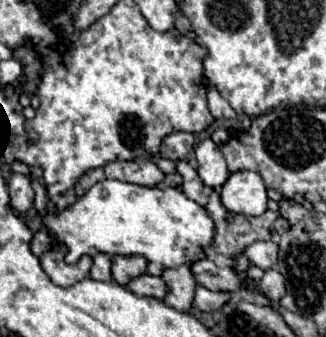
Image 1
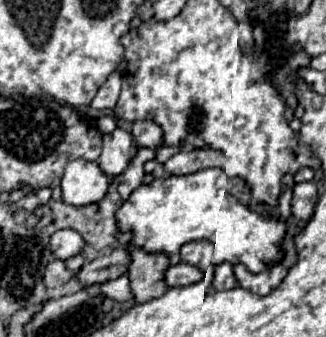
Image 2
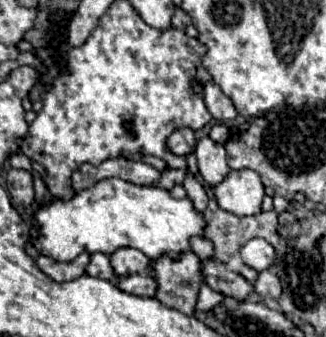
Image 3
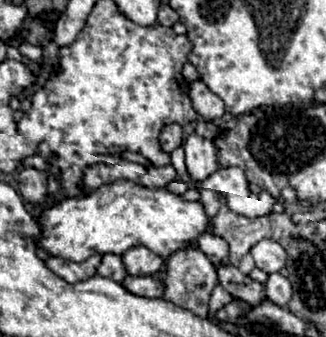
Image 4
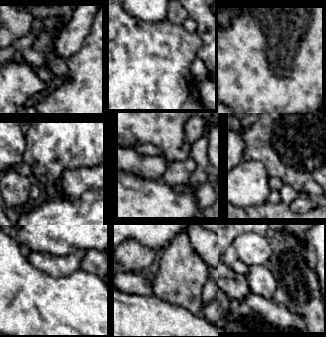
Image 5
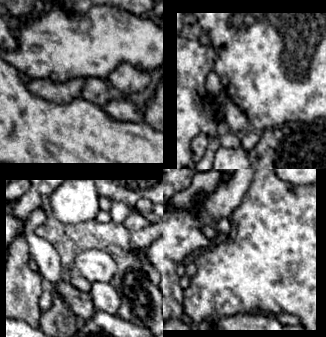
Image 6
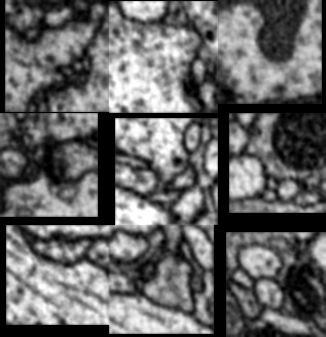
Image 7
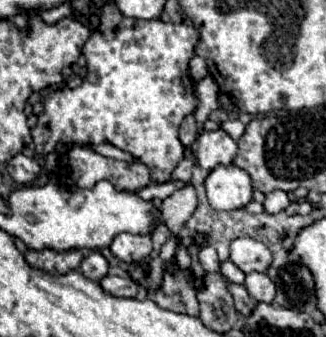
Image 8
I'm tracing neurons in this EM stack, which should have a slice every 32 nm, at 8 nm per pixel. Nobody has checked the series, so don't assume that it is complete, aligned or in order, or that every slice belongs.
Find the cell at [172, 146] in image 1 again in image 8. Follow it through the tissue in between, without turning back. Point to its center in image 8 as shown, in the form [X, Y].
[188, 131]

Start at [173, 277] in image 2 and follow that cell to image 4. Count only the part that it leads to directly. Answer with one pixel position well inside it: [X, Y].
[140, 286]

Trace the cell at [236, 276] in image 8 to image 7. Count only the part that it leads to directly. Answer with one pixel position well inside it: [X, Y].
[242, 278]

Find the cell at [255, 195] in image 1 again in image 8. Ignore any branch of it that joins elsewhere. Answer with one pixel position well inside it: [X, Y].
[229, 188]

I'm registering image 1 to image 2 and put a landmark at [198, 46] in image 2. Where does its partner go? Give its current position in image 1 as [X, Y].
[128, 56]

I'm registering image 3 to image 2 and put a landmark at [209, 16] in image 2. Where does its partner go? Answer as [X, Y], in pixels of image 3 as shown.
[117, 26]

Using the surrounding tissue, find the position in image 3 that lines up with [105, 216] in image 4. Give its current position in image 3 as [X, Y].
[93, 214]

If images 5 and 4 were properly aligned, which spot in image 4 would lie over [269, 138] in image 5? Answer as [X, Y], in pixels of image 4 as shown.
[246, 143]

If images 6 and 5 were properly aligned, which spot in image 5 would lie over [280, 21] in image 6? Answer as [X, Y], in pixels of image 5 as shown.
[263, 17]

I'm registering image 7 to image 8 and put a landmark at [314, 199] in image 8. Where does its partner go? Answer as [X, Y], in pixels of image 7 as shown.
[325, 187]

